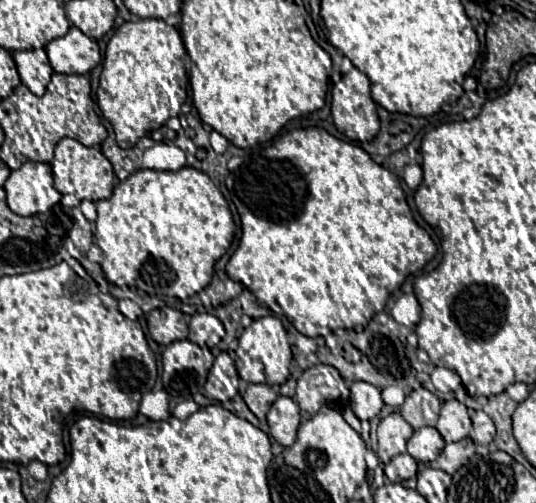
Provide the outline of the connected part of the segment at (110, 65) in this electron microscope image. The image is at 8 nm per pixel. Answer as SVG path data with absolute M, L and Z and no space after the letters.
M148 18L116 28L104 53L104 70L96 92L98 106L112 124L118 146L134 148L142 136L158 130L168 118L181 114L188 90L186 48L174 26Z

